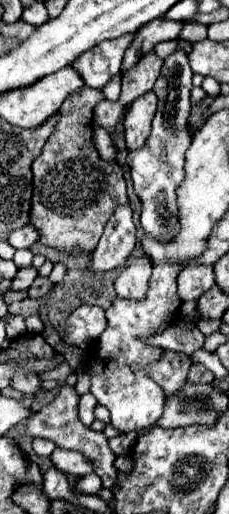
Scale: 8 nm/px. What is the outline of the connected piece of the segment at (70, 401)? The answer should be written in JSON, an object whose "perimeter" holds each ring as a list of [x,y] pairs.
{"perimeter":[[[62,386],[60,392],[58,392],[58,396],[48,406],[44,406],[40,412],[36,412],[28,420],[26,432],[32,438],[48,438],[56,446],[60,446],[60,448],[76,450],[76,452],[84,454],[88,460],[92,460],[94,472],[100,476],[102,486],[108,488],[108,490],[112,490],[114,488],[114,482],[116,482],[116,468],[114,468],[116,454],[108,448],[108,438],[102,432],[92,432],[90,428],[86,428],[80,422],[80,418],[78,418],[78,400],[80,400],[80,396],[76,394],[76,388],[74,386]]]}

